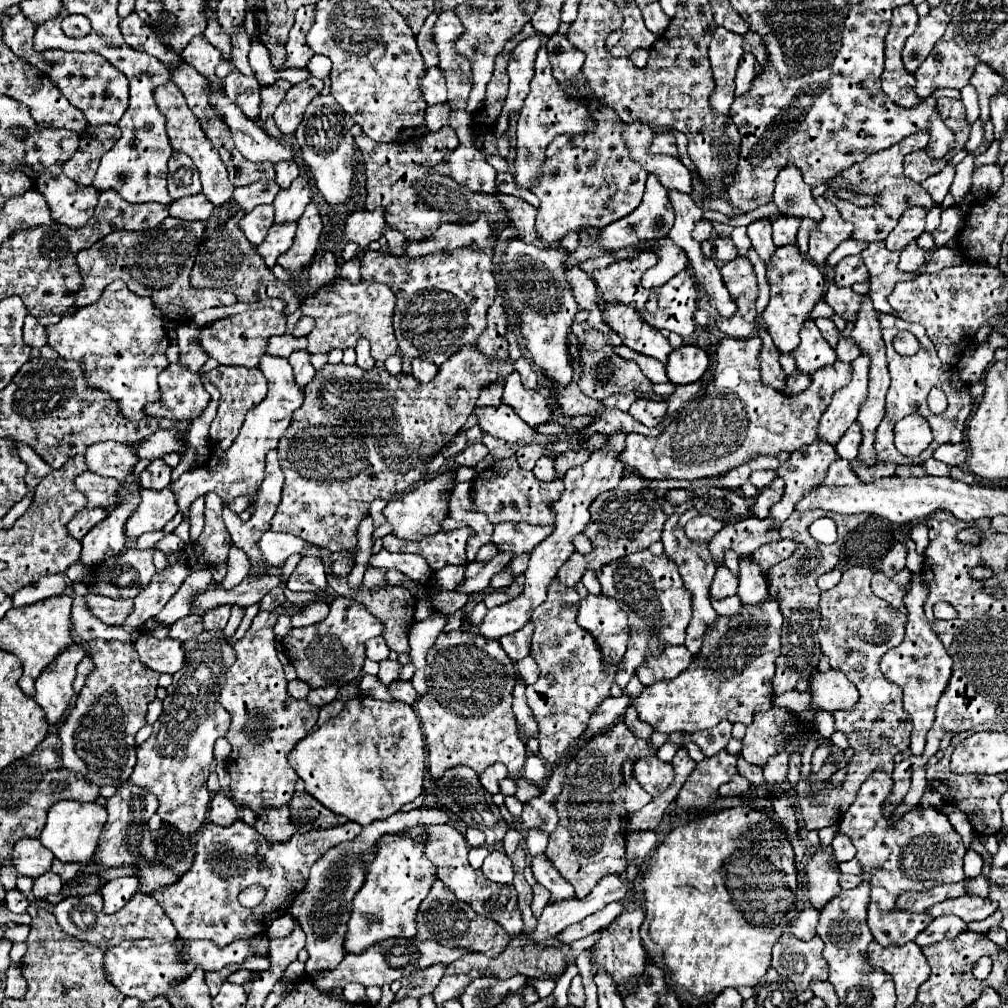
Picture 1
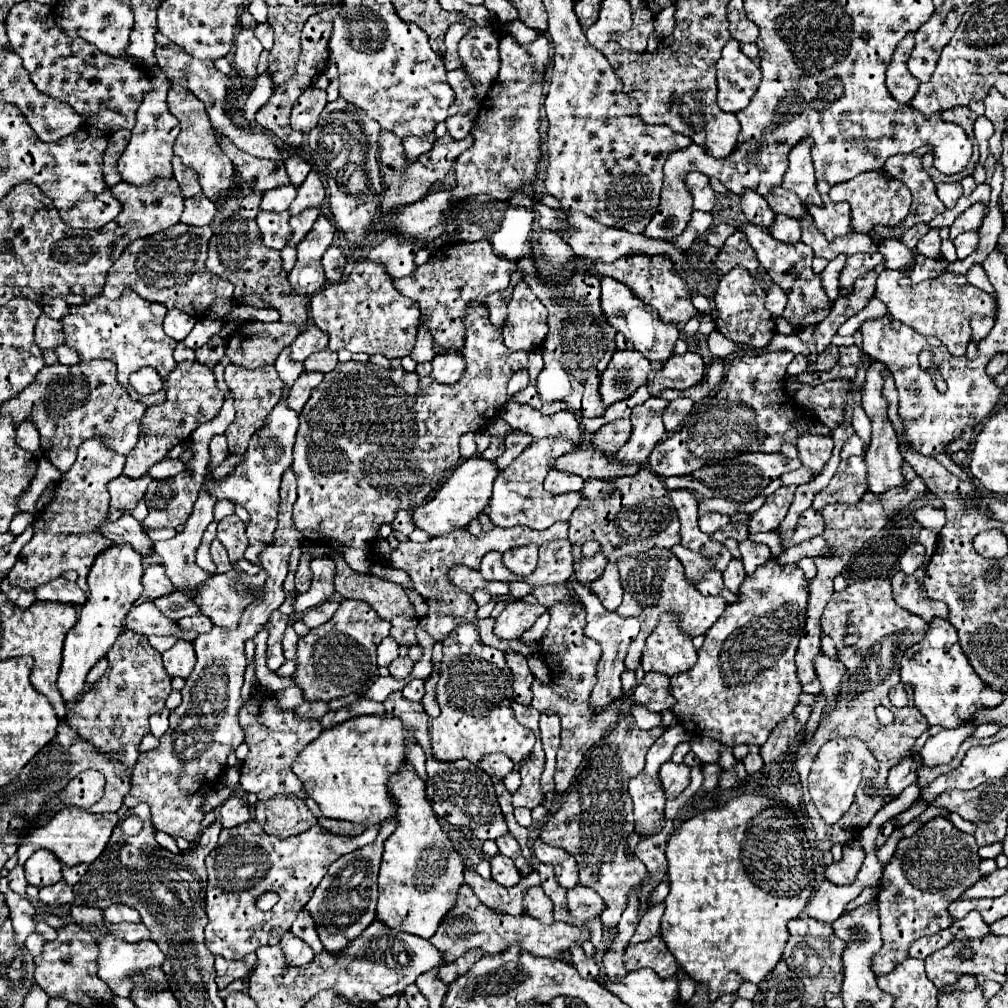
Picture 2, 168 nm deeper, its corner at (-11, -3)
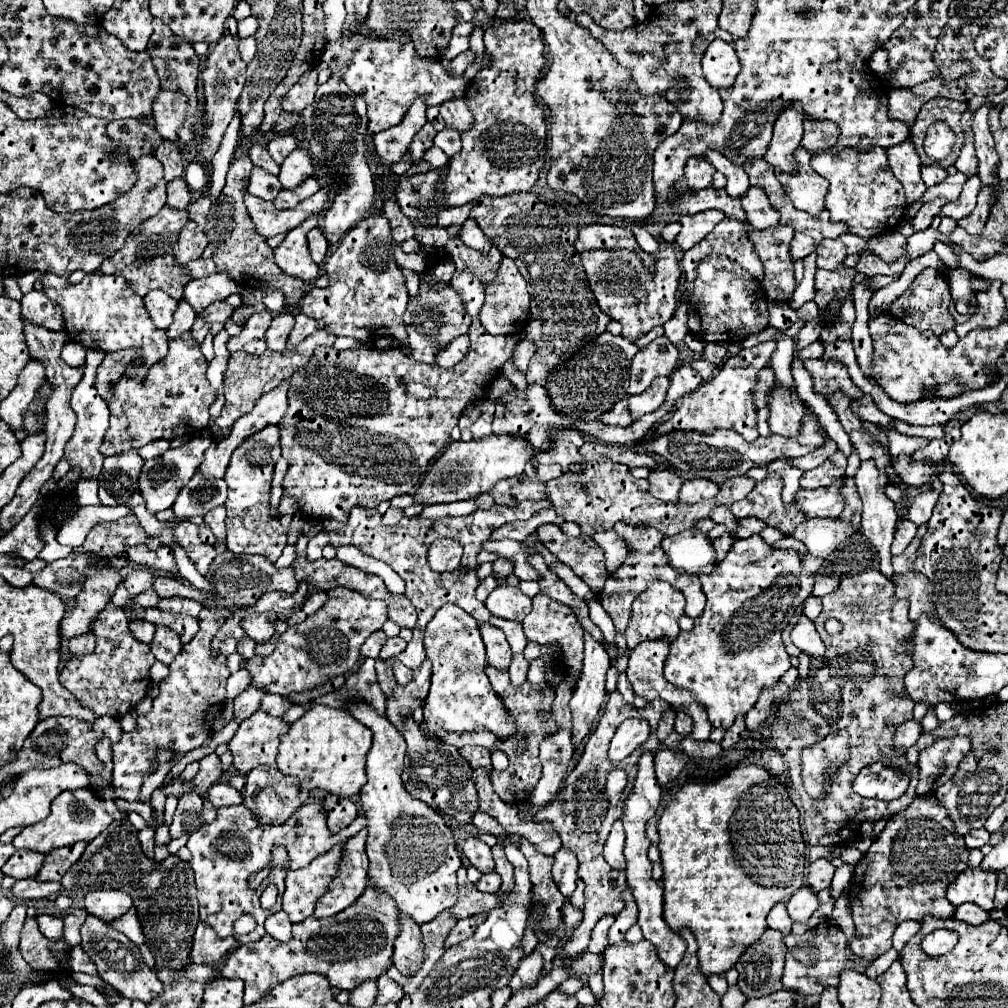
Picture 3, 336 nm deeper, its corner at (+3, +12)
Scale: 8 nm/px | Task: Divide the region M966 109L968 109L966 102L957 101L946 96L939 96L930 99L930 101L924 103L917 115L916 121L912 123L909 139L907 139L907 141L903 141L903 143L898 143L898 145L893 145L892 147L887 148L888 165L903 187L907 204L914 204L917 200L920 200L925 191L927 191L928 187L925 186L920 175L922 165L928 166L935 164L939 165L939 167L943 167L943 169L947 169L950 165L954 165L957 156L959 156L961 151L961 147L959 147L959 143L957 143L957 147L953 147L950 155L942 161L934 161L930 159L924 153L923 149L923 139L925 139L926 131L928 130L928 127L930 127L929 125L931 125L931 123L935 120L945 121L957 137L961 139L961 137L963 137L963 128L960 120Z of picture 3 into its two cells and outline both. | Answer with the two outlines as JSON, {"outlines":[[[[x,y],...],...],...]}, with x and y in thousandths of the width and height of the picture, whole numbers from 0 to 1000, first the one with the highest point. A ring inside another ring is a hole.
{"outlines":[[[[938,95],[928,96],[920,100],[920,102],[917,102],[910,114],[909,120],[905,122],[902,135],[902,139],[906,140],[907,148],[909,148],[912,153],[915,164],[921,165],[928,163],[932,164],[932,166],[936,166],[936,168],[946,164],[953,150],[951,142],[949,142],[949,146],[945,146],[940,156],[935,160],[927,160],[917,152],[916,138],[918,138],[919,130],[921,126],[923,126],[922,124],[928,119],[938,120],[949,136],[953,138],[953,136],[955,136],[955,127],[952,119],[958,108],[960,108],[958,101],[949,100]]],[[[900,138],[896,142],[881,146],[879,151],[881,164],[896,186],[899,201],[907,202],[916,195],[921,186],[913,174],[915,163],[906,140]]]]}

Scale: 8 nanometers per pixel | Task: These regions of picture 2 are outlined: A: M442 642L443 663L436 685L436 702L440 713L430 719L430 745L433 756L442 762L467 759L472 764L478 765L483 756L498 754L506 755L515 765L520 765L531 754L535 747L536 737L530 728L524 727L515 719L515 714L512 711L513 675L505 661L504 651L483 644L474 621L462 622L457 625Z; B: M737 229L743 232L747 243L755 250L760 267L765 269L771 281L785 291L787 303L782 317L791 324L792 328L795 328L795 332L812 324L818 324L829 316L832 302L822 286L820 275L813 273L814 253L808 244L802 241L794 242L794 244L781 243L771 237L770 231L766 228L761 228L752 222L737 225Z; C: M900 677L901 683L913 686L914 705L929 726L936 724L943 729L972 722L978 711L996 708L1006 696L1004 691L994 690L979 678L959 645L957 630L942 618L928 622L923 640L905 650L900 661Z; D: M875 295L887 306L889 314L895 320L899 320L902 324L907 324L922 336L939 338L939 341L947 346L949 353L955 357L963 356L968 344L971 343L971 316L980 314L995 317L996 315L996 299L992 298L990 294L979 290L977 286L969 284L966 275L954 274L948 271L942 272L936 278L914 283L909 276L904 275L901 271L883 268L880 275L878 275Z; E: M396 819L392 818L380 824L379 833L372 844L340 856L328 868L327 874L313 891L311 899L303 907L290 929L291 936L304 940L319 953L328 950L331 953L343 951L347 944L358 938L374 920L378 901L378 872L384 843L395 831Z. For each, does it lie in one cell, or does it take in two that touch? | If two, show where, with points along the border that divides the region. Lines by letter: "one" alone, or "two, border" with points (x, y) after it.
A: one
B: one
C: one
D: one
E: two, border (306, 906), (314, 920), (316, 932), (324, 948)

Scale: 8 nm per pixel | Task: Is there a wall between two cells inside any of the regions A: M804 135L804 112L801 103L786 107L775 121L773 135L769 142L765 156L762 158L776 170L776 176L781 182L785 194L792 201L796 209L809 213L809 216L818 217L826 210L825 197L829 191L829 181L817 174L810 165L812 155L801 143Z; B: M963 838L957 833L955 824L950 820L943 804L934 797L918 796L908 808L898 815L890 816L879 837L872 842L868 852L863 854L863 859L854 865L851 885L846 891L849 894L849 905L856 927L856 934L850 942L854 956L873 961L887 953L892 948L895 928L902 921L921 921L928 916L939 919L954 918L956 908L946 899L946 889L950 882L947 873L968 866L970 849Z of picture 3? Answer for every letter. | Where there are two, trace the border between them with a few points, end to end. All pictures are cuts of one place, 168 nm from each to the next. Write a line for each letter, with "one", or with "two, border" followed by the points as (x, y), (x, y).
A: two, border (801, 147), (794, 153), (796, 171), (792, 174), (782, 171), (776, 172)
B: one

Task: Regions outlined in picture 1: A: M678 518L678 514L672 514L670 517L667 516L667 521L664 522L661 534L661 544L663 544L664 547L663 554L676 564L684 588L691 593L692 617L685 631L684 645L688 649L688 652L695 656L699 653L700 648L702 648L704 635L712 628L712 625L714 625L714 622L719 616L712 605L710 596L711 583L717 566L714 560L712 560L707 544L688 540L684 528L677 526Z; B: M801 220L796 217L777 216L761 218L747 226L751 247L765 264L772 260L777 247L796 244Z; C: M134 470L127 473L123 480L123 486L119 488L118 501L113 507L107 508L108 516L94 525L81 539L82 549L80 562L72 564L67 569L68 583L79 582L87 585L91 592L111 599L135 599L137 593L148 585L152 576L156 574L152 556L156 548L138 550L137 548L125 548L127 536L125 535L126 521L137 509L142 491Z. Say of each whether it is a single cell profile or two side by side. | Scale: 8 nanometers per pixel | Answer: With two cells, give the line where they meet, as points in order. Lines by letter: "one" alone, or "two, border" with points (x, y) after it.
A: one
B: two, border (771, 219), (771, 236), (776, 247)
C: two, border (125, 548), (115, 556), (108, 557), (96, 564), (88, 565), (80, 562)

